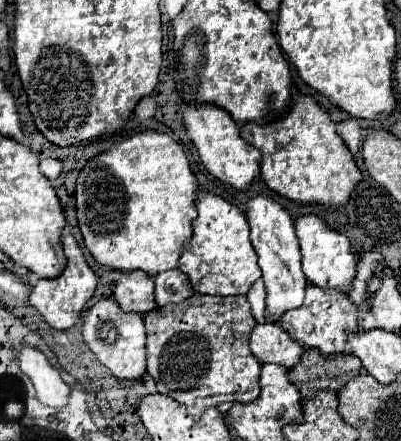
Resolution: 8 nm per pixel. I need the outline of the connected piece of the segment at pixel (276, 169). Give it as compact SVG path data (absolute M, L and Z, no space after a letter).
M312 97L294 99L282 119L264 125L244 123L240 131L246 143L262 151L264 183L288 201L338 209L348 203L356 185L362 181L362 173L346 143L336 133L336 125Z

